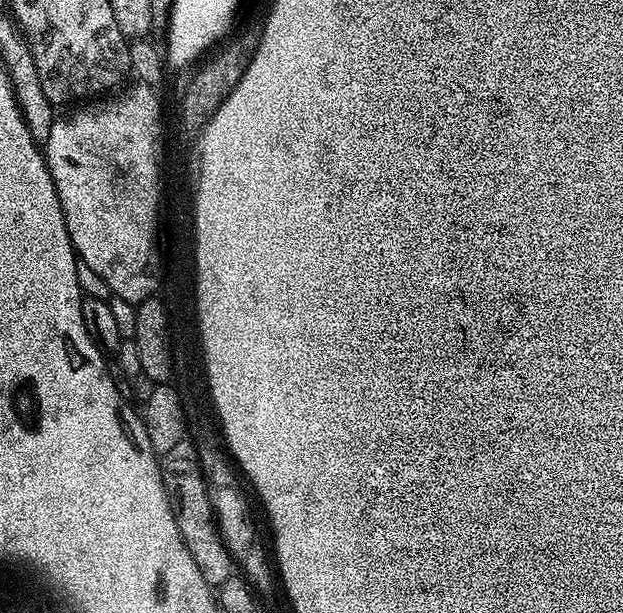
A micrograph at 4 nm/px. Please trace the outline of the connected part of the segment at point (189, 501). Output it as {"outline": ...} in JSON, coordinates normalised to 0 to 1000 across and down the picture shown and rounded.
{"outline":[[[299,718],[281,724],[274,737],[257,742],[255,752],[265,801],[278,830],[281,855],[287,855],[294,887],[300,887],[300,900],[313,907],[313,920],[319,920],[319,933],[326,933],[326,946],[332,946],[335,956],[352,959],[368,943],[376,941],[377,918],[361,891],[342,829],[339,793],[323,765],[316,732],[308,719]]]}

